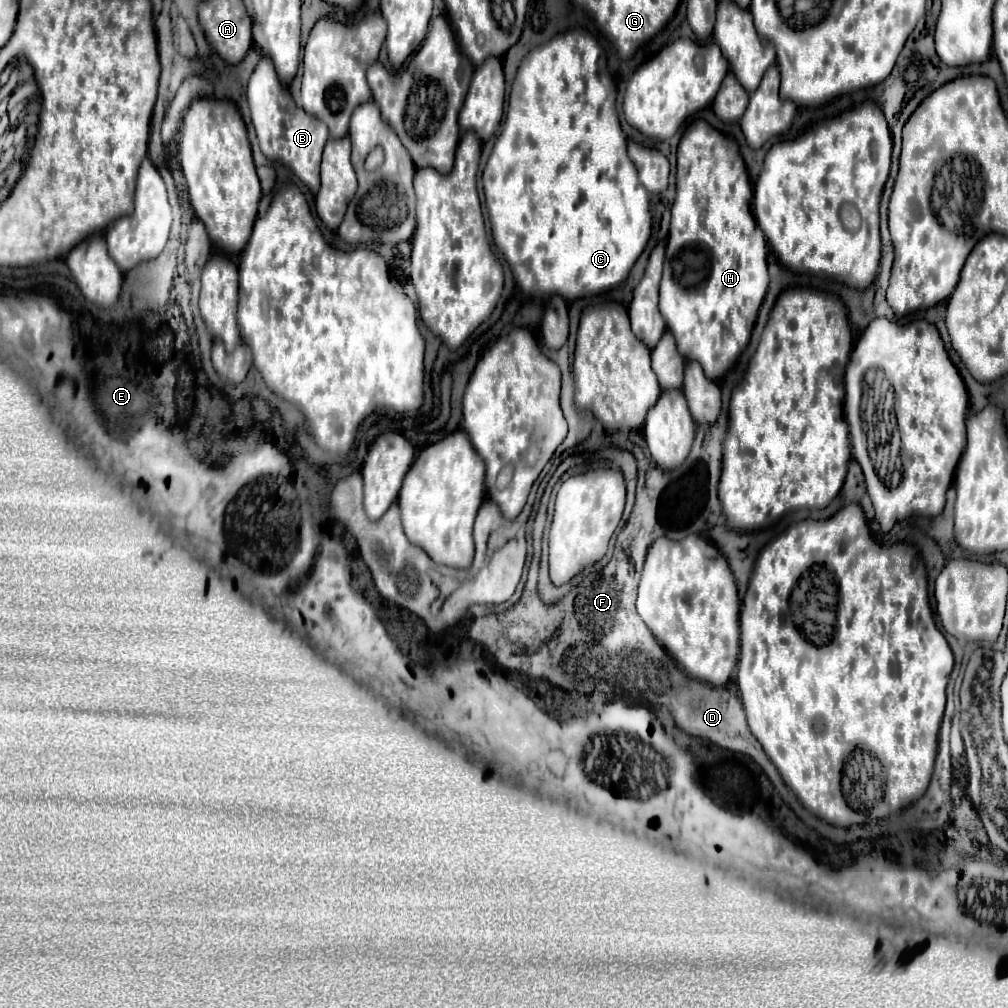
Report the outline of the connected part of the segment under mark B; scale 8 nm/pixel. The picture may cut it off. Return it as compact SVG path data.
M260 58L254 74L250 76L246 98L262 154L292 168L292 172L316 194L316 190L320 188L322 150L328 140L328 128L324 126L324 122L308 116L294 104L288 88L280 84L270 58Z

